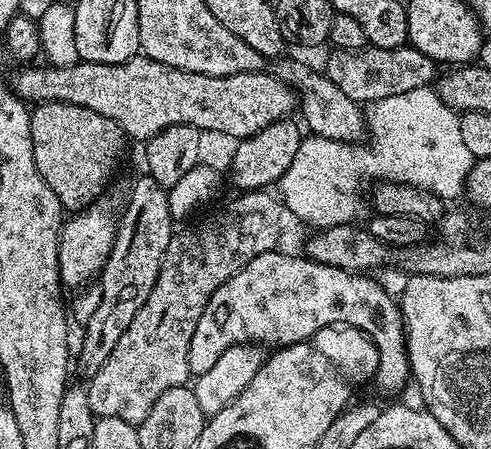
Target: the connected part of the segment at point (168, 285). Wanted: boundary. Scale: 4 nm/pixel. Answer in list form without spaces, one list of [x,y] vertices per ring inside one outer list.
[[[242,191],[237,196],[238,198],[235,201],[228,202],[223,209],[216,210],[211,215],[210,222],[207,225],[198,225],[195,229],[184,230],[183,233],[182,230],[175,232],[174,238],[168,243],[168,251],[164,251],[164,263],[160,267],[156,287],[152,287],[152,295],[148,295],[148,299],[144,299],[144,307],[140,307],[140,311],[136,311],[136,319],[132,319],[128,331],[124,331],[124,335],[120,335],[120,339],[116,342],[116,348],[112,350],[112,355],[108,355],[108,359],[104,359],[101,367],[89,378],[86,385],[86,394],[88,395],[88,407],[92,407],[95,418],[124,419],[129,425],[137,427],[148,415],[148,411],[152,411],[156,399],[160,399],[160,395],[164,395],[164,391],[170,390],[171,387],[180,387],[187,384],[192,377],[190,364],[188,363],[188,347],[192,347],[192,334],[196,332],[196,323],[200,323],[200,315],[204,311],[204,307],[208,307],[208,299],[212,299],[212,295],[221,285],[226,285],[228,279],[232,279],[232,275],[236,275],[236,271],[240,271],[248,263],[252,263],[252,259],[256,259],[256,255],[269,253],[277,246],[274,244],[277,243],[278,236],[282,233],[282,217],[284,218],[284,206],[281,200],[270,191]]]

